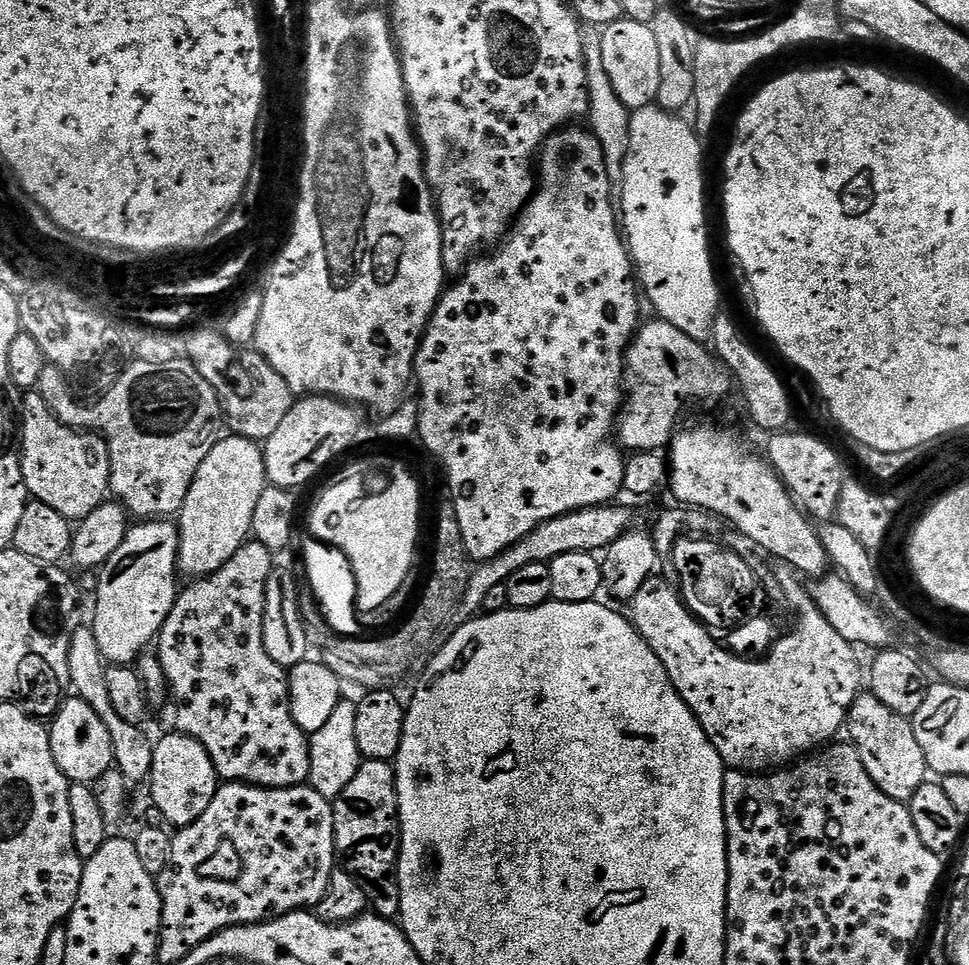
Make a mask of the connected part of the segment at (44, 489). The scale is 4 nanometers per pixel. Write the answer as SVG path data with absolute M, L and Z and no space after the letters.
M32 390L27 393L24 408L28 413L24 416L24 433L18 436L18 455L22 478L28 487L29 497L33 500L46 502L53 510L58 510L70 522L79 522L90 514L99 504L105 503L110 489L110 454L108 444L103 436L91 430L77 430L63 424L52 415L48 404L40 397L39 391Z

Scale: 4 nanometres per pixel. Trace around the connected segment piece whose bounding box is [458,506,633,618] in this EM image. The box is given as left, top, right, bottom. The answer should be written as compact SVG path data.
M616 507L579 508L577 512L562 514L550 522L544 522L542 526L530 530L530 534L526 534L526 538L514 542L514 546L510 546L505 552L498 553L490 560L477 563L471 569L464 596L460 599L459 615L461 617L464 615L464 618L475 617L484 607L486 594L494 586L507 584L510 574L514 574L514 570L518 570L522 566L530 566L530 562L551 564L554 558L558 558L558 554L570 554L574 550L595 553L607 550L619 536L633 527L631 510Z

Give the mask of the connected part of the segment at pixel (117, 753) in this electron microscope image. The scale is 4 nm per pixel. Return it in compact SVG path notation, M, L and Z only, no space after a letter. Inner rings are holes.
M82 626L74 634L74 638L70 638L70 678L68 683L71 691L79 699L86 702L86 706L90 706L90 710L94 710L94 714L98 714L98 718L102 718L102 726L106 726L106 734L110 734L110 746L112 747L112 759L114 767L124 775L129 782L147 781L150 770L152 769L152 746L153 741L148 740L145 730L139 724L131 724L125 722L122 717L114 710L114 705L110 702L110 694L106 687L106 674L108 668L102 650L98 650L98 642L94 638L91 627Z

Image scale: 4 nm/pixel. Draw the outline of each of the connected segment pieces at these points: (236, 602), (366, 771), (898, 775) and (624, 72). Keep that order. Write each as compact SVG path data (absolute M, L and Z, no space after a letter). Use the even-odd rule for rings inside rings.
M252 538L244 543L238 550L238 554L234 554L234 558L230 558L230 562L223 564L217 572L193 579L189 583L192 584L189 588L181 587L174 606L162 626L158 639L155 641L154 655L160 660L162 670L165 671L171 699L173 701L176 699L180 703L176 708L175 731L183 732L184 735L202 742L202 746L206 746L206 754L210 754L210 758L216 767L217 777L221 781L256 784L260 788L299 788L307 781L310 774L309 737L298 726L298 722L294 722L292 717L292 707L288 704L288 672L282 666L278 666L278 662L274 662L274 658L270 658L270 654L266 654L266 646L262 642L266 586L270 574L274 571L272 560L274 560L274 553Z
M364 760L360 765L358 774L354 774L354 778L350 782L350 786L346 786L346 790L342 790L342 794L332 801L332 813L334 814L334 842L336 843L336 859L339 867L346 870L346 874L350 874L350 878L354 878L354 882L358 882L358 886L362 886L362 891L366 893L368 899L368 907L377 916L385 918L396 918L400 914L400 884L396 880L396 863L400 860L400 807L398 806L398 794L396 793L396 770L389 761L386 760Z
M857 696L848 712L846 732L852 735L849 736L851 743L860 752L866 774L874 778L882 794L907 802L929 779L930 769L922 754L922 746L918 746L918 738L914 738L911 719L894 714L894 710L890 710L890 706L882 706L876 696Z
M621 18L612 24L603 25L601 32L604 33L598 37L598 43L602 50L602 66L606 74L610 74L614 94L618 94L618 98L622 98L630 110L655 105L662 73L658 58L658 38L654 38L651 24Z

